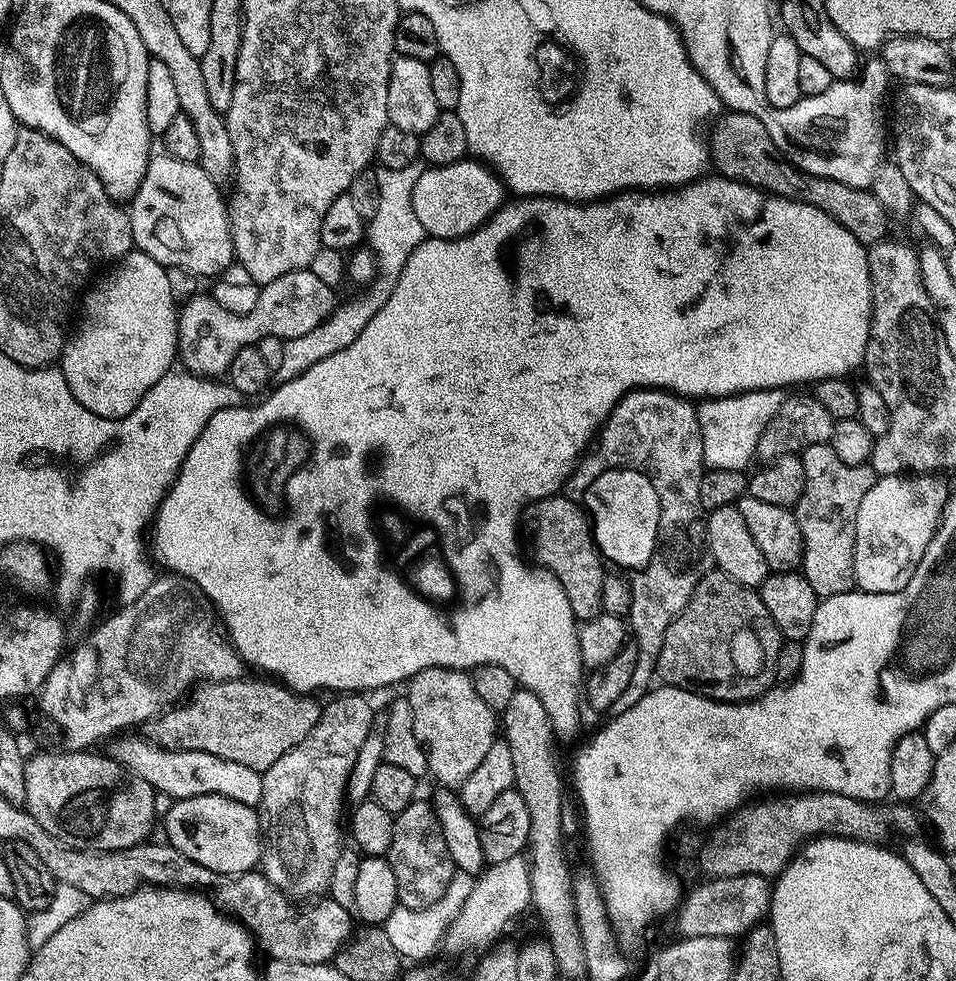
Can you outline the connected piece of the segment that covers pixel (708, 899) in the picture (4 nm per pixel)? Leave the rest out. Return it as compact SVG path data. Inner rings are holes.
M738 874L737 876L718 876L715 878L705 879L705 884L700 884L692 893L685 895L678 911L675 913L674 921L676 920L676 928L680 931L679 935L684 938L737 938L736 936L747 937L751 933L752 929L757 927L761 923L760 920L769 915L772 907L772 889L774 887L773 881L767 876L759 876L758 874Z

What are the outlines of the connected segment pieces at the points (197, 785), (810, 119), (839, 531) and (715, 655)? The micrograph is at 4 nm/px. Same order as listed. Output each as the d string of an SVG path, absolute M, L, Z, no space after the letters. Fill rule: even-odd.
M124 734L111 741L113 742L110 749L112 759L138 778L150 782L150 786L157 792L164 792L173 800L202 794L218 794L234 798L236 802L242 802L251 808L259 805L264 778L261 773L250 770L250 766L242 766L242 762L230 762L198 750L177 750L172 746L159 748L158 745L151 744L140 736L128 735L132 734Z
M876 58L865 68L863 65L862 76L863 72L864 78L860 84L856 84L855 79L837 80L833 83L830 93L832 101L829 102L825 112L800 112L801 110L778 108L767 117L766 123L769 129L774 130L772 132L774 142L780 145L784 157L796 165L801 172L810 176L830 178L851 188L871 189L874 170L878 170L878 166L885 159L886 116L884 120L884 108L880 103L884 100L884 80L886 81L888 71L883 59Z
M831 443L806 449L802 453L802 466L806 470L806 486L794 511L804 539L803 576L817 598L846 594L856 588L854 542L858 506L866 498L866 490L876 484L877 474L868 464L846 466L834 454Z
M709 570L698 582L690 602L670 622L666 630L666 639L662 642L662 654L658 654L656 676L665 685L685 688L699 696L708 696L712 700L743 702L754 700L764 695L773 687L776 677L776 659L782 641L782 635L770 611L763 605L759 591L734 582L724 572Z

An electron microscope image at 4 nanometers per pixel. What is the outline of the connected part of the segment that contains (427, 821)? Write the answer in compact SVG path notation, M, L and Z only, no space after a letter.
M417 798L394 817L394 842L390 842L387 860L390 870L394 870L394 879L398 882L399 905L410 908L434 906L450 884L451 876L456 872L455 862L446 850L446 838L442 838L442 826L427 799Z

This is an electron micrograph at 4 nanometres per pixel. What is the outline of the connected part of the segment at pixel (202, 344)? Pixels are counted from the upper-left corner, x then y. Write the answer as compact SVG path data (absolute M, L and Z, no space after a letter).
M310 270L282 274L274 282L263 285L254 310L244 315L224 309L212 294L192 296L183 301L178 312L180 342L178 360L193 376L220 378L227 373L235 355L243 347L257 345L262 338L273 336L279 340L302 338L314 326L323 324L338 303L337 293L326 282L314 278Z

